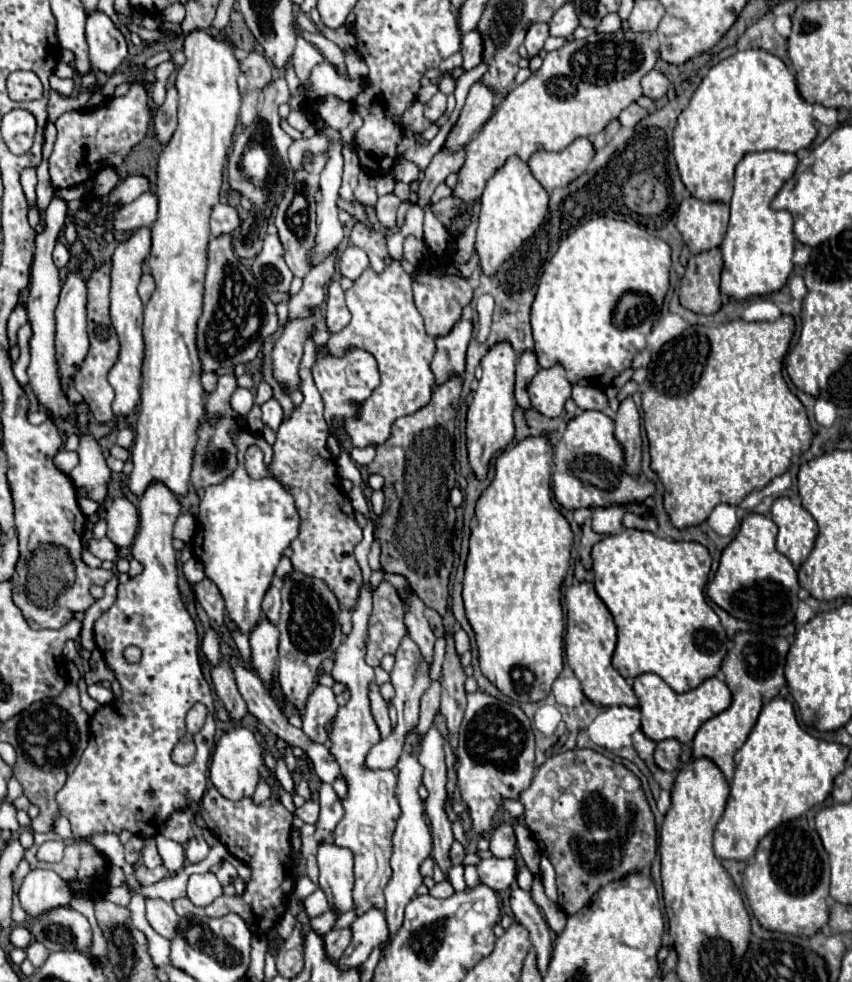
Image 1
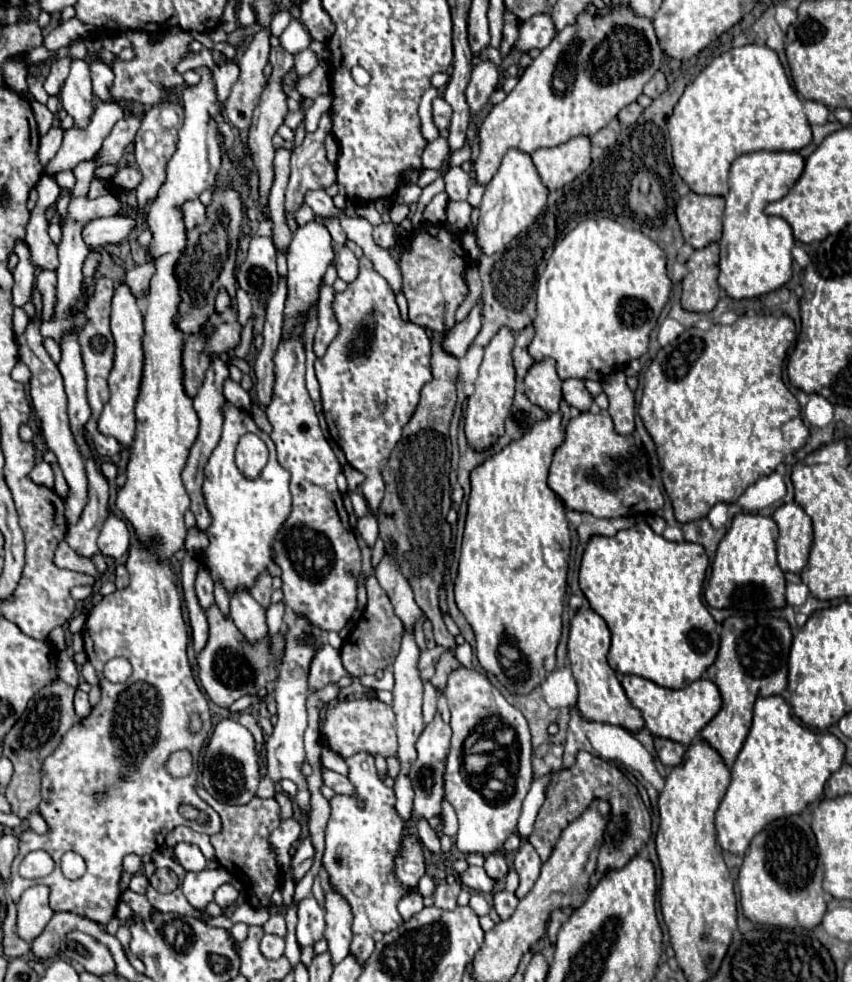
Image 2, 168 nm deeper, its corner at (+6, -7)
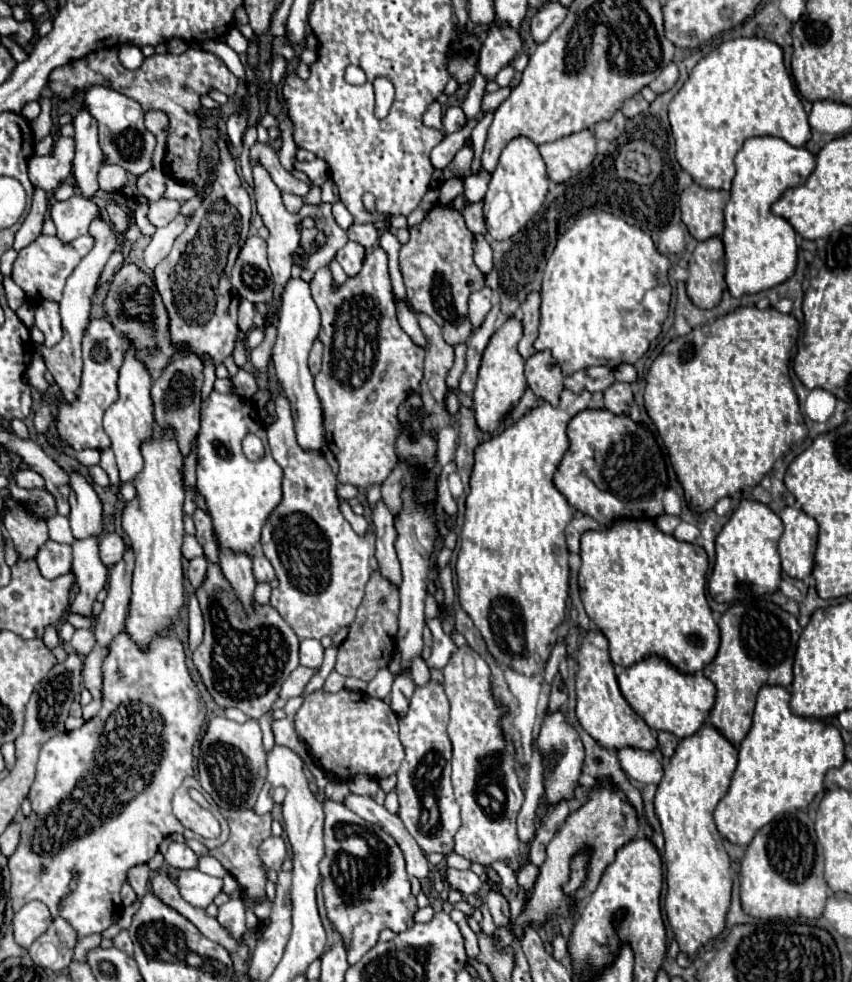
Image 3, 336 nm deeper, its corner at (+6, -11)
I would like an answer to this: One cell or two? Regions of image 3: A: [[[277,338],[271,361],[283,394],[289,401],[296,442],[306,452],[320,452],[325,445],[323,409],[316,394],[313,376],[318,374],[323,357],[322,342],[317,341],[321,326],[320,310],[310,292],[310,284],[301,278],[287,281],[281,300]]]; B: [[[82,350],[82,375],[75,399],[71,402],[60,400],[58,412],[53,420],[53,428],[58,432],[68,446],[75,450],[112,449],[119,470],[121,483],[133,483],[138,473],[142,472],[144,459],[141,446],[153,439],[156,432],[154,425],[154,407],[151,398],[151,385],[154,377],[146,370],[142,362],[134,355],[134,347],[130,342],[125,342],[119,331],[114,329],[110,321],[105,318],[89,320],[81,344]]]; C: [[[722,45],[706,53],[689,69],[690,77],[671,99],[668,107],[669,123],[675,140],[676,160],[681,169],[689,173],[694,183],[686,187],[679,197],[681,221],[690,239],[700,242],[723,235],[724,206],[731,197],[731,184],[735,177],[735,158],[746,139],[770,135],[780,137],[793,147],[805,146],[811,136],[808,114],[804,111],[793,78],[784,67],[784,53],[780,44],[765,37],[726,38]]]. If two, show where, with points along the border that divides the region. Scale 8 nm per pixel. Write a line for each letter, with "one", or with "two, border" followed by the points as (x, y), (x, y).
A: two, border (316, 340), (312, 343), (306, 361), (308, 370), (313, 375)
B: two, border (126, 343), (116, 383), (118, 397), (102, 417), (102, 426), (109, 437), (111, 447)
C: two, border (694, 182), (707, 188), (723, 188), (729, 191)

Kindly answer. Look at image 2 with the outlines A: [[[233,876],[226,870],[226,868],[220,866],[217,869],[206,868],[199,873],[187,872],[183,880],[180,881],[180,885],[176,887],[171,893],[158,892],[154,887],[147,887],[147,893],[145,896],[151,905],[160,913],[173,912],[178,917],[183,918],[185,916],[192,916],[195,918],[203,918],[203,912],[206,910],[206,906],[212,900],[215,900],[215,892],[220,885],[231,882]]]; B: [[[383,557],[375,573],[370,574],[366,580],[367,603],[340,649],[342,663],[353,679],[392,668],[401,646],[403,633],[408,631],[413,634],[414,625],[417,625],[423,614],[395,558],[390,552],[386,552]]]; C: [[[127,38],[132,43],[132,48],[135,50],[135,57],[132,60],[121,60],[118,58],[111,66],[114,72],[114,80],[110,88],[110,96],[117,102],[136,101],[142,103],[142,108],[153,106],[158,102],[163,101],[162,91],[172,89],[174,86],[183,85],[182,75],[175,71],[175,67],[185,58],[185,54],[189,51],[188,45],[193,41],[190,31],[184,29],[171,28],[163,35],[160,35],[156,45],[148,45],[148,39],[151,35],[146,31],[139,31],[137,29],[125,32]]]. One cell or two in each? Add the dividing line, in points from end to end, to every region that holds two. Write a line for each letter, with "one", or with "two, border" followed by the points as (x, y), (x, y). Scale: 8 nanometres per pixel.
A: two, border (180, 885), (183, 896), (195, 908), (203, 911)
B: two, border (373, 573), (379, 586), (386, 593), (395, 615), (406, 630)
C: one

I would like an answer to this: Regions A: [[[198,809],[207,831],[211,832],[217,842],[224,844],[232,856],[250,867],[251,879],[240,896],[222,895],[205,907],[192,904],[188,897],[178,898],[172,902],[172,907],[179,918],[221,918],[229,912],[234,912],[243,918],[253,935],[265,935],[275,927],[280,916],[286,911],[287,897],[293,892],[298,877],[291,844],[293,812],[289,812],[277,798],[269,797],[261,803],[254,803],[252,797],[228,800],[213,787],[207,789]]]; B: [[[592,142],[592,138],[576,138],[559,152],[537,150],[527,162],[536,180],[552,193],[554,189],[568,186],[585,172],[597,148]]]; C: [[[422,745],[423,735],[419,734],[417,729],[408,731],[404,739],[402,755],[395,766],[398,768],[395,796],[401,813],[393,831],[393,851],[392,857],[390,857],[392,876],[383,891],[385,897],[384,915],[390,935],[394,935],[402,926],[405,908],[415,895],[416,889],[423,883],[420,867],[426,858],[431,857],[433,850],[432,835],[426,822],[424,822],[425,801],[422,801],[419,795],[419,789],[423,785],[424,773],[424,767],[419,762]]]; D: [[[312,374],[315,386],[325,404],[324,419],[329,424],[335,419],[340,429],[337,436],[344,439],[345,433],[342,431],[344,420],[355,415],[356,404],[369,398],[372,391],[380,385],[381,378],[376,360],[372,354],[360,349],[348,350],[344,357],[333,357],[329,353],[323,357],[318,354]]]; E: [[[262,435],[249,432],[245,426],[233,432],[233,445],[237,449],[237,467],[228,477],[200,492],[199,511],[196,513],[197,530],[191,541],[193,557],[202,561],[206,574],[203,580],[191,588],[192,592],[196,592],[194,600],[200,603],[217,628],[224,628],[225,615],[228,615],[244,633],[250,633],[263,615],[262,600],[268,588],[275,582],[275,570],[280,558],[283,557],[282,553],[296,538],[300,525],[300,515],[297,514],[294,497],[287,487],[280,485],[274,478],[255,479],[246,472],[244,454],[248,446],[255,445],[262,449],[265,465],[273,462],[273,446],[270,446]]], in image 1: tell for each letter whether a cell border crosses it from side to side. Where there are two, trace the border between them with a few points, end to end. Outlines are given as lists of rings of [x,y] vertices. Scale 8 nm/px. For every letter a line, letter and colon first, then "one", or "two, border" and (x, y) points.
A: one
B: one
C: one
D: one
E: two, border (206, 577), (219, 590), (223, 598), (226, 614)

